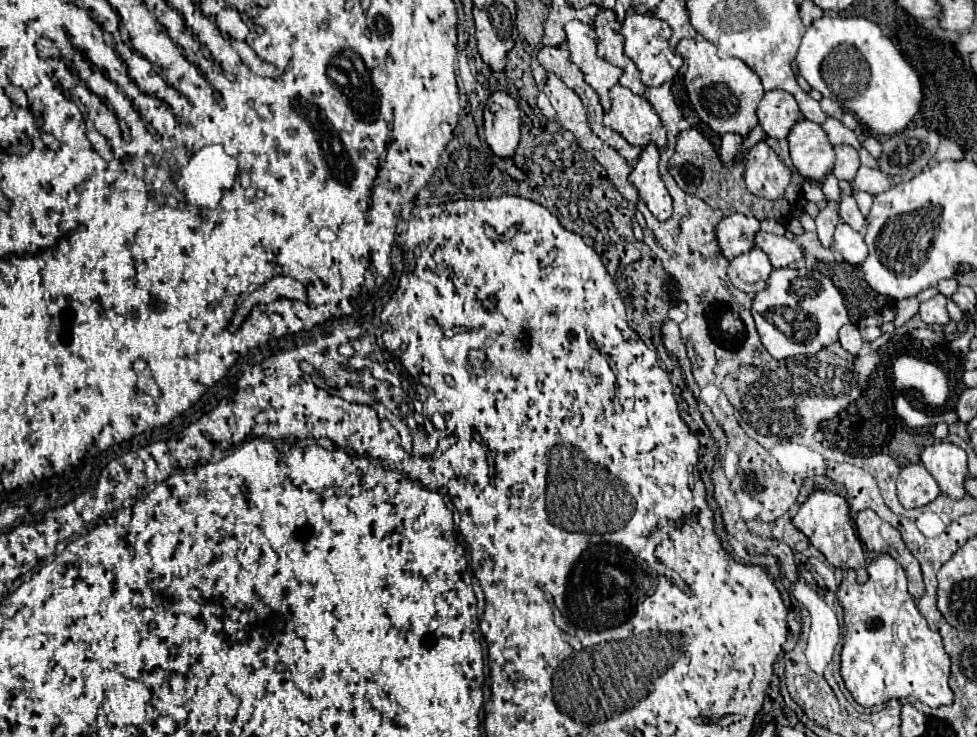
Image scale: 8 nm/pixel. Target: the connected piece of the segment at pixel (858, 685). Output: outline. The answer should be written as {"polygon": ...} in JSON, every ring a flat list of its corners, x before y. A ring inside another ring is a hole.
{"polygon":[[880,555,868,565,868,581,858,583,852,569,836,593,844,609,844,647,840,653,840,675,846,689,862,707,884,705,890,699,916,697,928,707,950,705,954,695,948,687,950,657,942,647,942,637,930,631,926,619,916,609,906,589,902,565,890,555]]}

